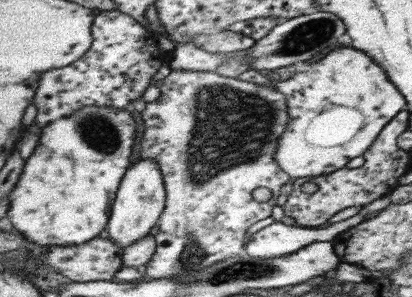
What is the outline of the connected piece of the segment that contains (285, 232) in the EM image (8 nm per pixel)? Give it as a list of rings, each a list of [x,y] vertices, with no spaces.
[[[389,194],[379,196],[379,198],[375,198],[373,202],[365,204],[355,216],[351,216],[351,218],[347,218],[347,220],[341,220],[341,222],[335,222],[335,224],[321,226],[321,228],[299,228],[299,226],[287,226],[287,224],[273,222],[273,224],[261,228],[259,232],[255,232],[255,234],[249,238],[245,250],[247,250],[247,254],[253,256],[253,258],[273,258],[273,256],[287,256],[287,254],[291,254],[291,252],[295,252],[295,250],[303,248],[305,244],[311,244],[311,242],[333,242],[333,240],[335,240],[337,236],[341,236],[343,232],[349,232],[349,230],[351,230],[353,226],[357,226],[359,222],[365,222],[369,214],[381,212],[381,210],[385,210],[389,204],[391,204]]]

